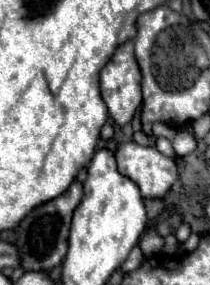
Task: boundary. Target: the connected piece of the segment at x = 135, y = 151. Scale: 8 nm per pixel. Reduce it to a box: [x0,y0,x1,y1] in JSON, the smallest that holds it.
[116,142,178,200]

